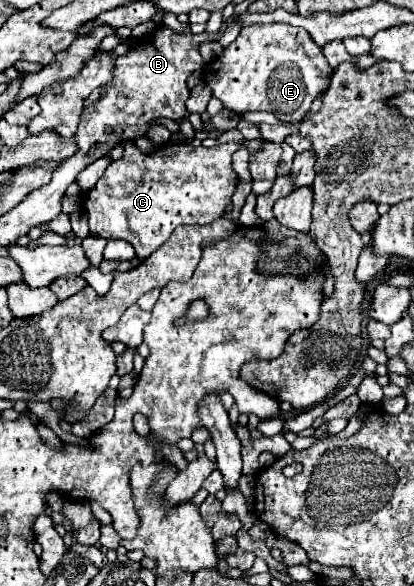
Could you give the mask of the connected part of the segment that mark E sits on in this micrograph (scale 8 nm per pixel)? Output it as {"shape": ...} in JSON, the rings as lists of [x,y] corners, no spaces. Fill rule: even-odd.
{"shape":[[[271,22],[241,28],[235,42],[205,66],[203,78],[213,96],[231,112],[267,110],[283,122],[297,122],[305,116],[315,96],[329,86],[331,68],[307,30]]]}

